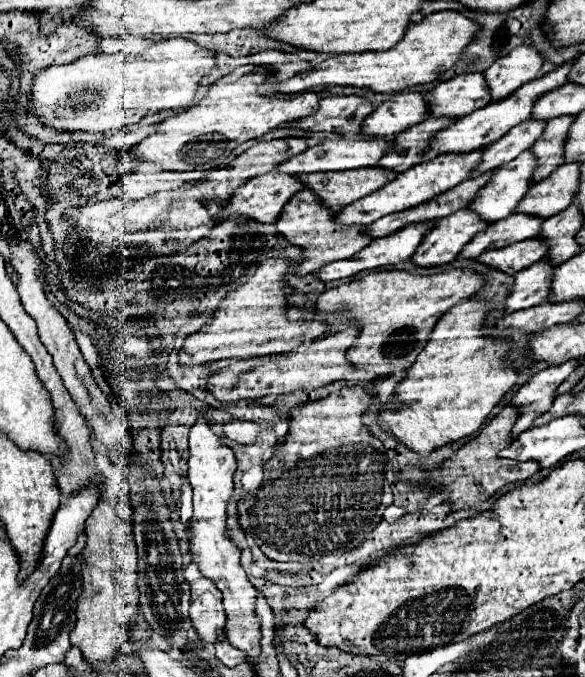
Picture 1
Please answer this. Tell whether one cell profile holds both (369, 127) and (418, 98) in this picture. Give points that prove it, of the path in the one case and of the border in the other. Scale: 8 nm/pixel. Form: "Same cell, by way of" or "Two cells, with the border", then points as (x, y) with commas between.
Same cell, by way of (395, 122)

